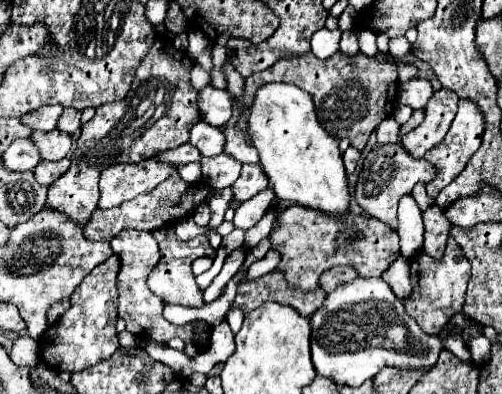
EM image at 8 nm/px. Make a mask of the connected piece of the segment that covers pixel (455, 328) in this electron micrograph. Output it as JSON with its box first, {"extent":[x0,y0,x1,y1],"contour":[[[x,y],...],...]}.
{"extent":[438,311,482,341],"contour":[[[462,311],[460,313],[456,313],[454,317],[450,317],[450,321],[444,325],[444,329],[442,329],[442,333],[438,335],[440,339],[446,339],[448,335],[460,335],[464,341],[468,341],[468,339],[472,339],[472,337],[476,337],[476,335],[482,335],[482,325],[480,323],[476,323],[474,319],[470,319],[470,317],[466,317]]]}

